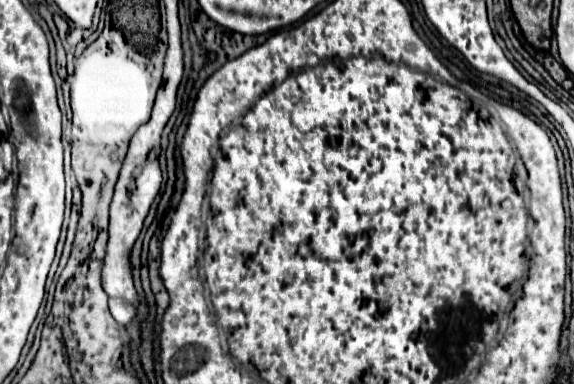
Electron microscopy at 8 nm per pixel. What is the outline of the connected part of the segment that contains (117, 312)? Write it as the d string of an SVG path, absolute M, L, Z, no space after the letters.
M110 297L108 307L110 307L112 317L114 317L120 325L128 324L128 321L136 315L136 309L134 309L132 305L128 305L126 299L120 299L120 297Z

